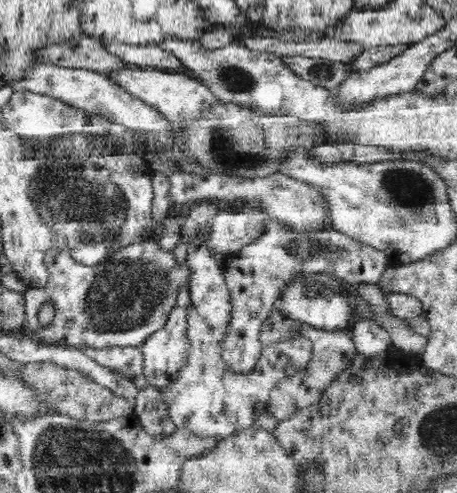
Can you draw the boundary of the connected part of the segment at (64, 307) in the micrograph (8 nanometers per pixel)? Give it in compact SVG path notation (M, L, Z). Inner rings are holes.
M147 227L144 238L137 240L133 243L128 243L123 247L120 247L110 258L104 259L101 263L88 266L76 263L72 258L71 254L67 252L67 249L49 248L44 255L44 262L47 269L50 271L48 284L44 288L31 288L24 292L26 299L26 321L23 331L25 333L34 332L36 333L39 341L43 344L61 344L62 346L80 347L81 344L87 344L91 347L104 348L104 347L125 347L125 346L141 346L143 343L153 335L155 331L162 330L165 327L167 321L169 321L171 311L177 307L177 297L179 297L179 291L181 287L189 287L190 279L193 277L193 270L191 270L190 263L185 260L184 263L179 263L177 257L173 254L173 250L166 251L159 245L160 230L153 227ZM51 303L51 307L55 309L55 318L49 325L42 327L39 325L39 311L43 305Z

